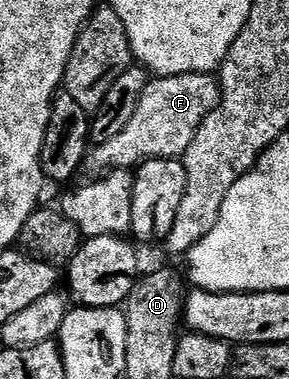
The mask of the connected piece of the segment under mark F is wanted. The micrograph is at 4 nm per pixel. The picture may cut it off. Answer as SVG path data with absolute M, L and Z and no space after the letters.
M204 71L151 78L144 97L140 97L136 117L132 117L125 129L112 137L112 141L97 144L87 154L85 166L91 167L94 173L105 173L115 169L134 169L150 159L185 156L202 122L221 100L219 80Z

